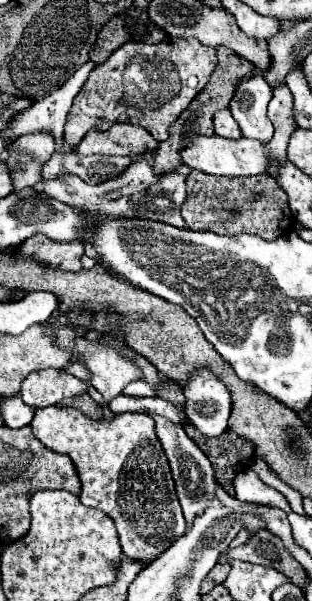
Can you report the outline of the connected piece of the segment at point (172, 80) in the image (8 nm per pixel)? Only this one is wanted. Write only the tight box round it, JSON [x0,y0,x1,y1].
[64,37,216,149]

